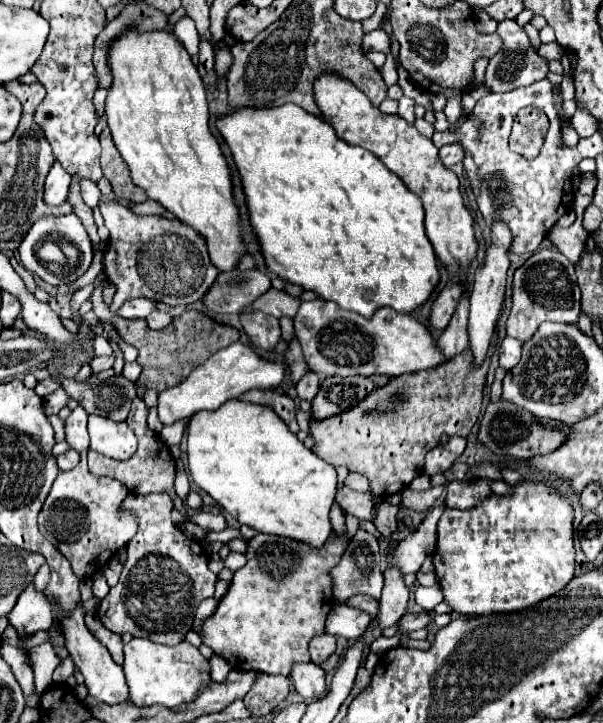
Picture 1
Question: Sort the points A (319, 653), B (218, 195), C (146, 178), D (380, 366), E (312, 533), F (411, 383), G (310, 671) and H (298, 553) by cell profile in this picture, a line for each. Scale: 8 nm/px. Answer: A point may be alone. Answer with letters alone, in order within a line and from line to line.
A
B C
D
E
F
G
H

